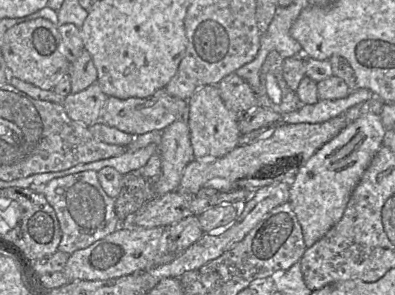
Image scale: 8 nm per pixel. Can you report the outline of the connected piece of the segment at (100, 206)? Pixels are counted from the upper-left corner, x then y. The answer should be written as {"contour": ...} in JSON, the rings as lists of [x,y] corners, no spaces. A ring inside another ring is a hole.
{"contour":[[[88,170],[54,178],[46,184],[44,195],[54,208],[62,231],[58,251],[72,254],[103,239],[121,225],[115,212],[115,199],[103,190],[96,171]]]}

